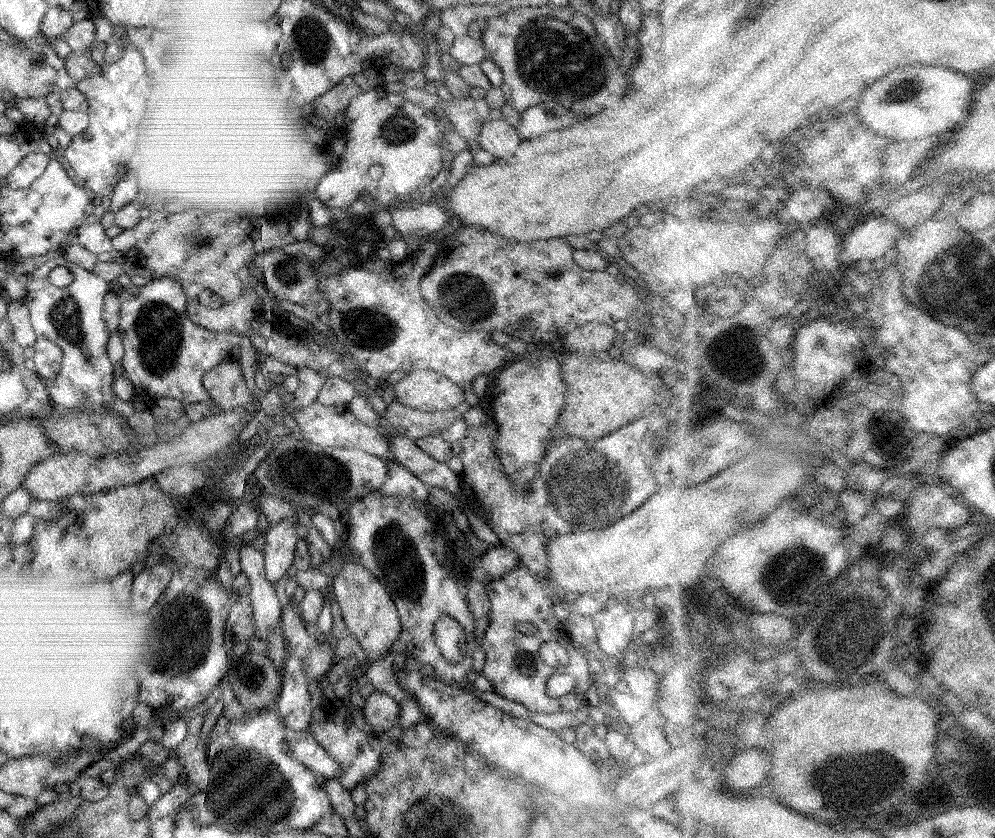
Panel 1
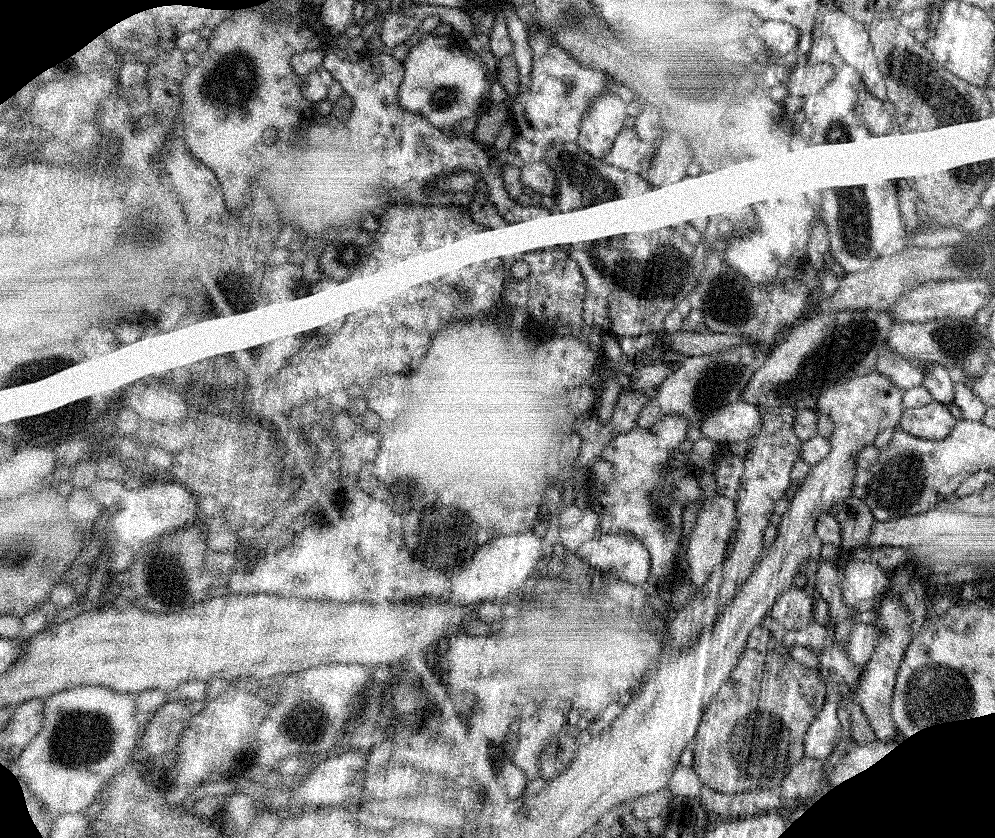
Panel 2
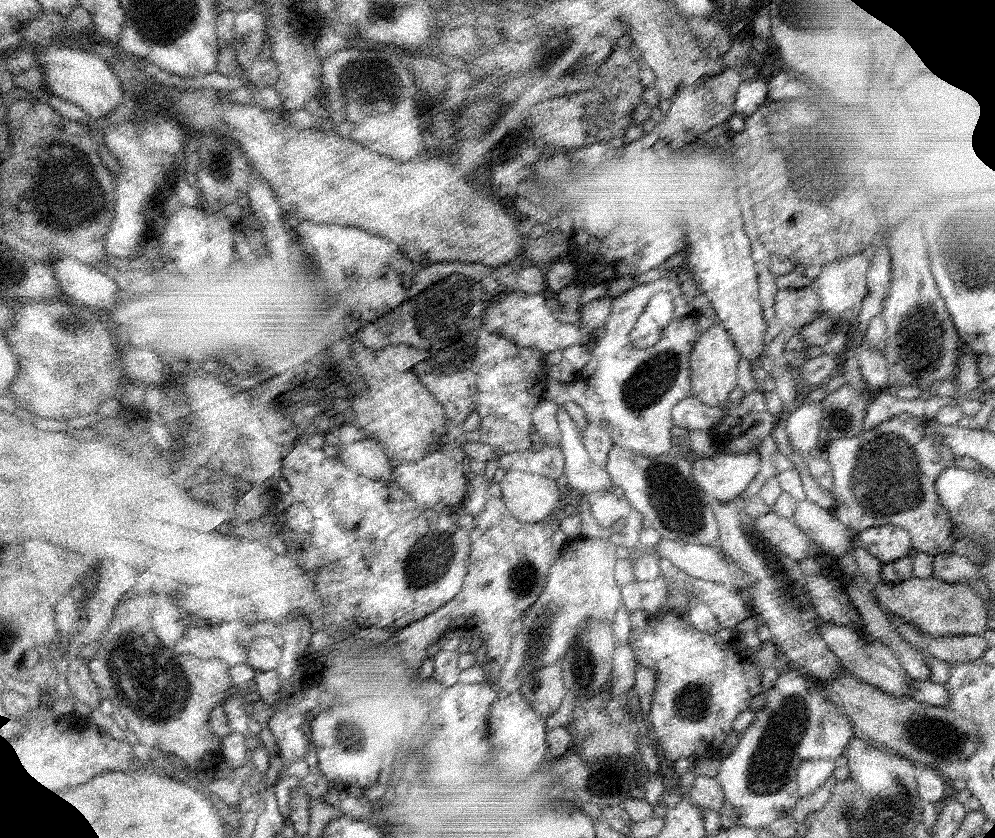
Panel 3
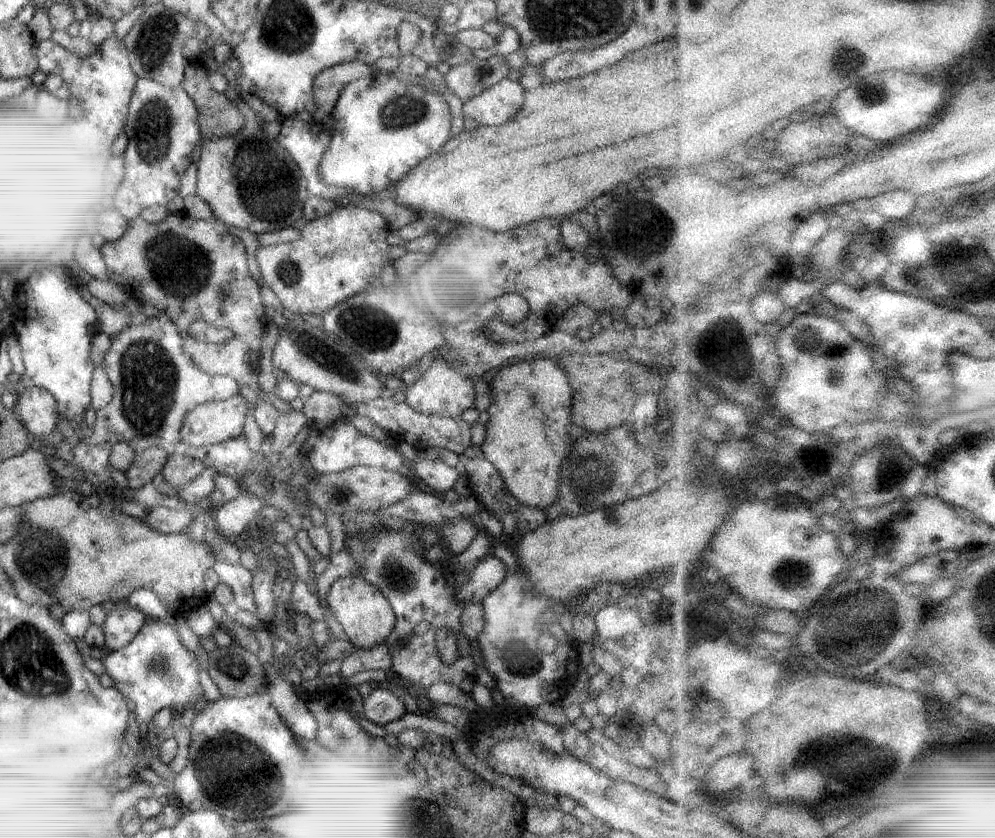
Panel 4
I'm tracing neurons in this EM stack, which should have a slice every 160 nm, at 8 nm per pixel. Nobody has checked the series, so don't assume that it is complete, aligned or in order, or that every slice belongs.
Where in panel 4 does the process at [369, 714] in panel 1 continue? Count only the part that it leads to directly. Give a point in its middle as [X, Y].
[380, 707]

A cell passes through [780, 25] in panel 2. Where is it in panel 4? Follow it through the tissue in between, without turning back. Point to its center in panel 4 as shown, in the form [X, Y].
[85, 256]

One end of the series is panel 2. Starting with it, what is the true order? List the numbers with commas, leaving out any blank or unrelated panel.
2, 3, 1, 4

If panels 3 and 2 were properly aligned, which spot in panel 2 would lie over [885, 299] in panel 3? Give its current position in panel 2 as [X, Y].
[856, 634]

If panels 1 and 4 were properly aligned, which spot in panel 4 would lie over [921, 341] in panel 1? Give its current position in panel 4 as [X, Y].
[924, 331]

